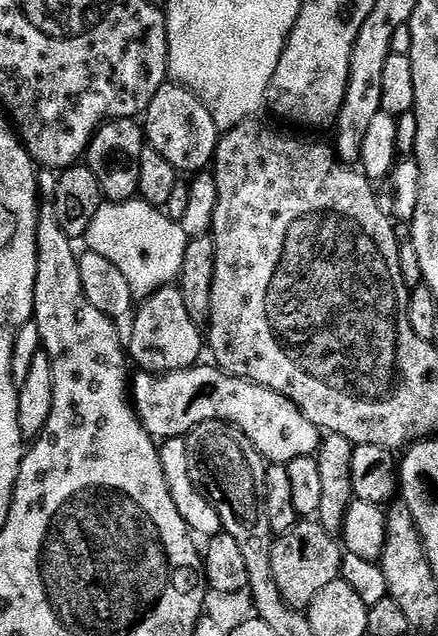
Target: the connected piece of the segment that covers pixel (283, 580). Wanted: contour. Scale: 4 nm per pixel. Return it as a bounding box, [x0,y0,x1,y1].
[272,521,342,612]

